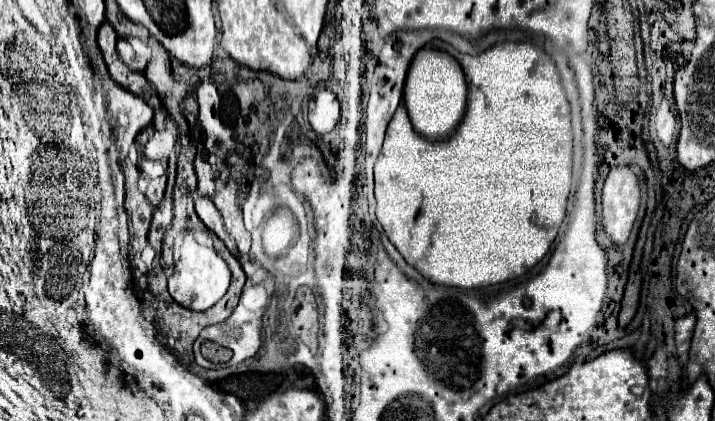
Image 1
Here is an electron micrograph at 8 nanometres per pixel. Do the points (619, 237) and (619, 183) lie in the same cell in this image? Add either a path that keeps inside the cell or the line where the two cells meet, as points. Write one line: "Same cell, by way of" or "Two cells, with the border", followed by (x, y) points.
Same cell, by way of (615, 207)

